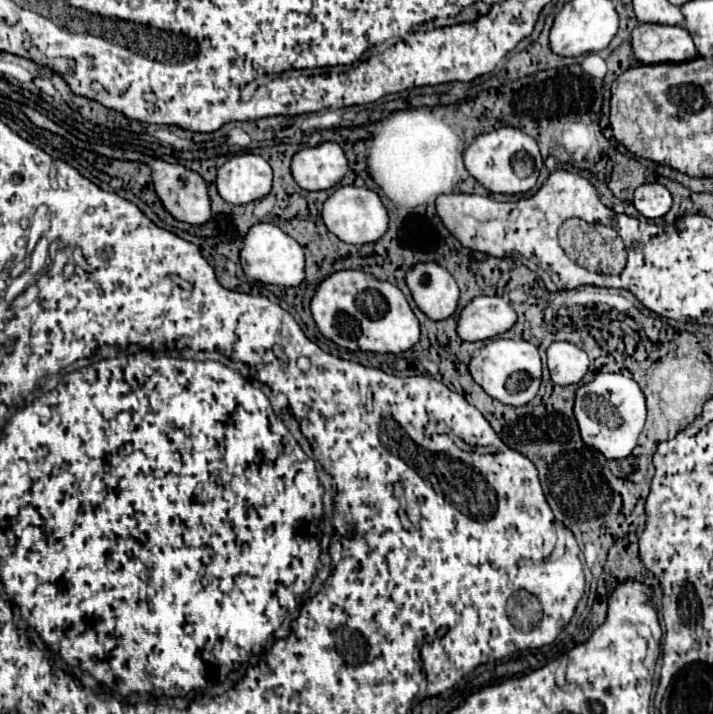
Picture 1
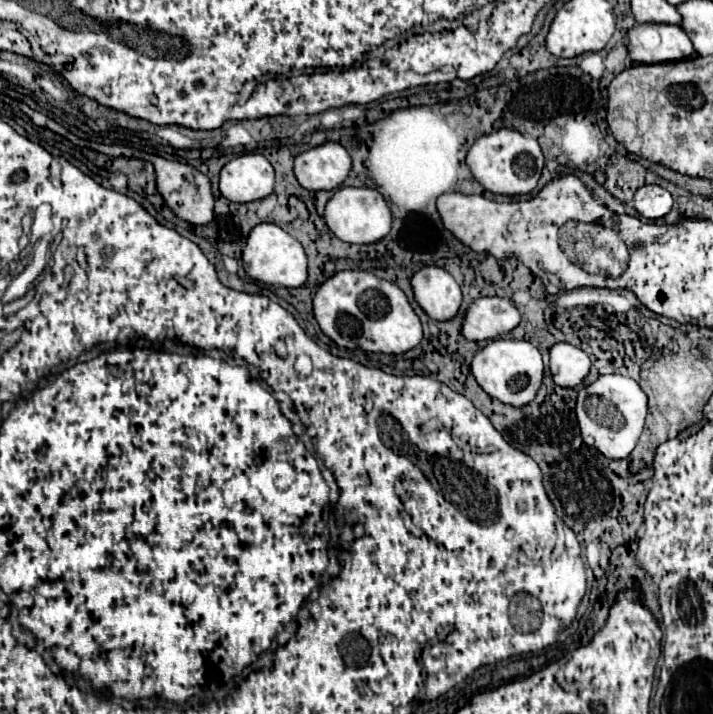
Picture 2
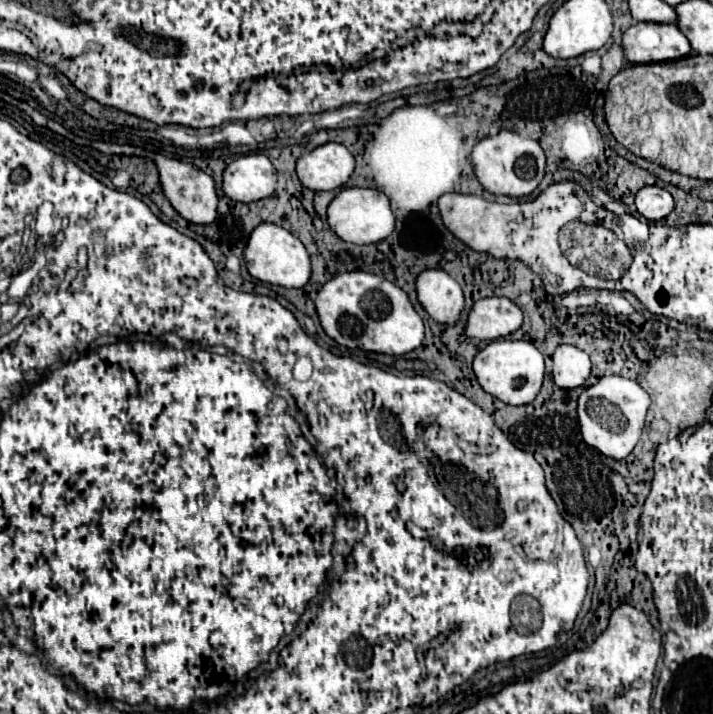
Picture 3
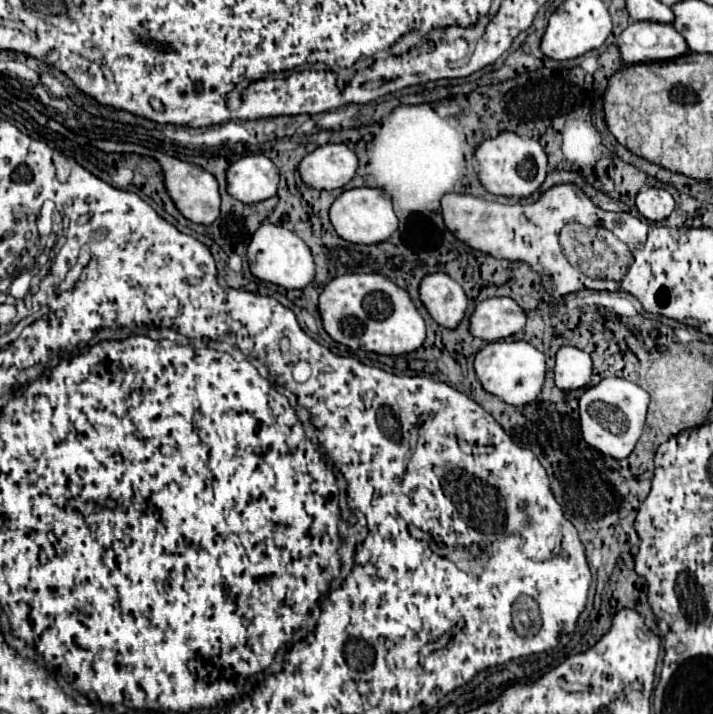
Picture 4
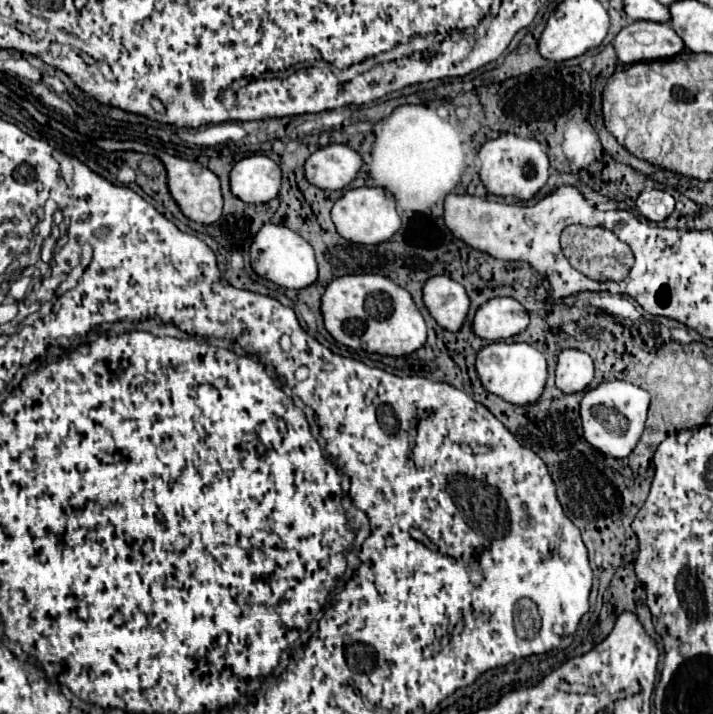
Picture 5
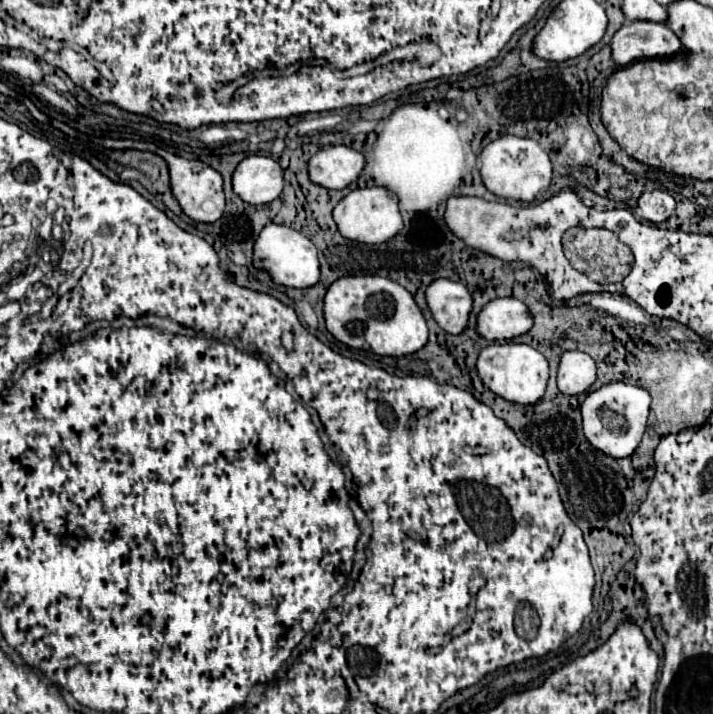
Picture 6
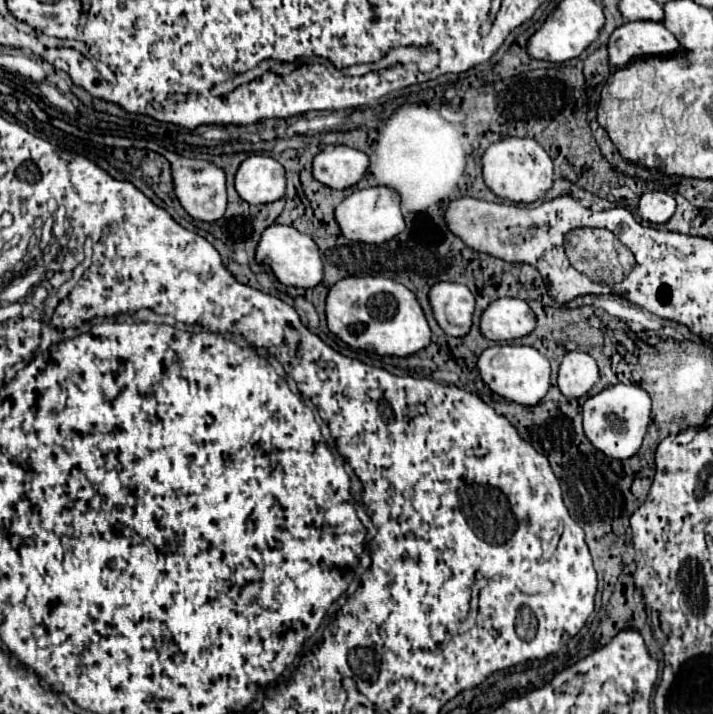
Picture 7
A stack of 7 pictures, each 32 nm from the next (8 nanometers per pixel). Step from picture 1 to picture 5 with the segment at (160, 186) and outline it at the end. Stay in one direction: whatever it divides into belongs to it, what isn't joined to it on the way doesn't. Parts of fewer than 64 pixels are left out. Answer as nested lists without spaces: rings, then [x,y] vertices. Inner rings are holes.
[[[156,150],[154,155],[164,164],[166,172],[168,172],[168,190],[172,194],[172,198],[176,200],[178,208],[182,210],[182,214],[194,222],[200,224],[212,224],[220,218],[222,214],[222,194],[220,194],[220,180],[216,178],[214,172],[210,172],[208,168],[200,166],[198,162],[188,162],[176,156],[170,156],[166,152]]]

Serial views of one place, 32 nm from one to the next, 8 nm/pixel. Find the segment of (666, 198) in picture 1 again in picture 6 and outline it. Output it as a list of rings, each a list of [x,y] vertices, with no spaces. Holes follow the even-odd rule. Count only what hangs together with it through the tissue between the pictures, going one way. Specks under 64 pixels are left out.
[[[652,190],[652,192],[642,192],[638,198],[638,214],[654,224],[660,224],[672,216],[676,208],[676,200],[662,190]]]

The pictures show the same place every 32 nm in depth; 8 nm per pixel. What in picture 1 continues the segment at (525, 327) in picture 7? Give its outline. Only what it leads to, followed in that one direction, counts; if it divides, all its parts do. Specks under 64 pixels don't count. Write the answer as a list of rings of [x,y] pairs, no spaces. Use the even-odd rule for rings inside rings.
[[[476,296],[462,308],[456,322],[456,332],[466,342],[490,340],[510,330],[514,322],[516,312],[512,310],[508,298]]]

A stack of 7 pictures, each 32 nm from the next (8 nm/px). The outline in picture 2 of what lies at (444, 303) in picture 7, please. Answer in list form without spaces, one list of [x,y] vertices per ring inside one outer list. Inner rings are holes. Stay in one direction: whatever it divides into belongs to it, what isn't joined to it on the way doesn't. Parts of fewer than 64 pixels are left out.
[[[422,266],[410,276],[410,286],[418,306],[432,320],[442,322],[456,316],[462,302],[462,292],[444,268]]]

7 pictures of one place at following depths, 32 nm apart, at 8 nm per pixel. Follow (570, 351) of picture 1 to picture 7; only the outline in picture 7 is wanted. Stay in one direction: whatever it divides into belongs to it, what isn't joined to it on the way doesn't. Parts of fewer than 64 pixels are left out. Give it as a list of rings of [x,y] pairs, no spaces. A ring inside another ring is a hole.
[[[566,352],[558,370],[558,388],[564,396],[584,396],[598,382],[598,366],[586,352]]]

